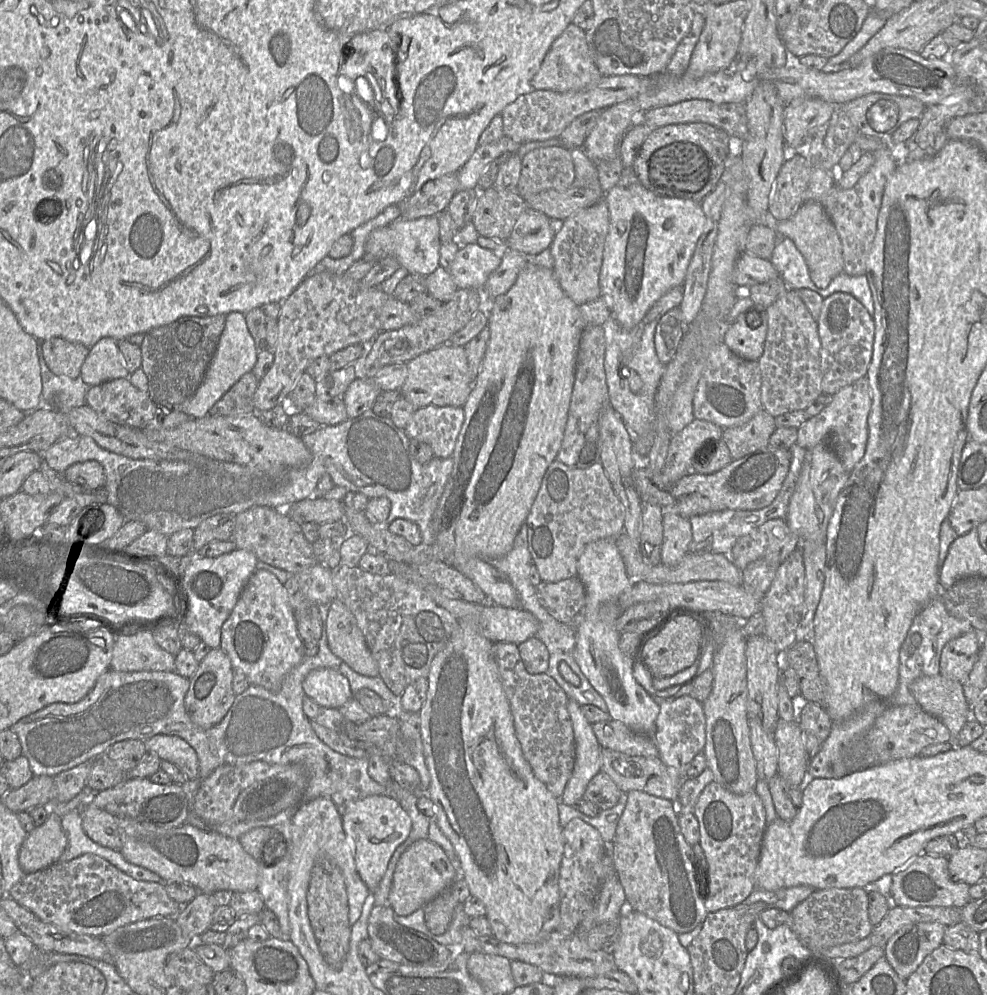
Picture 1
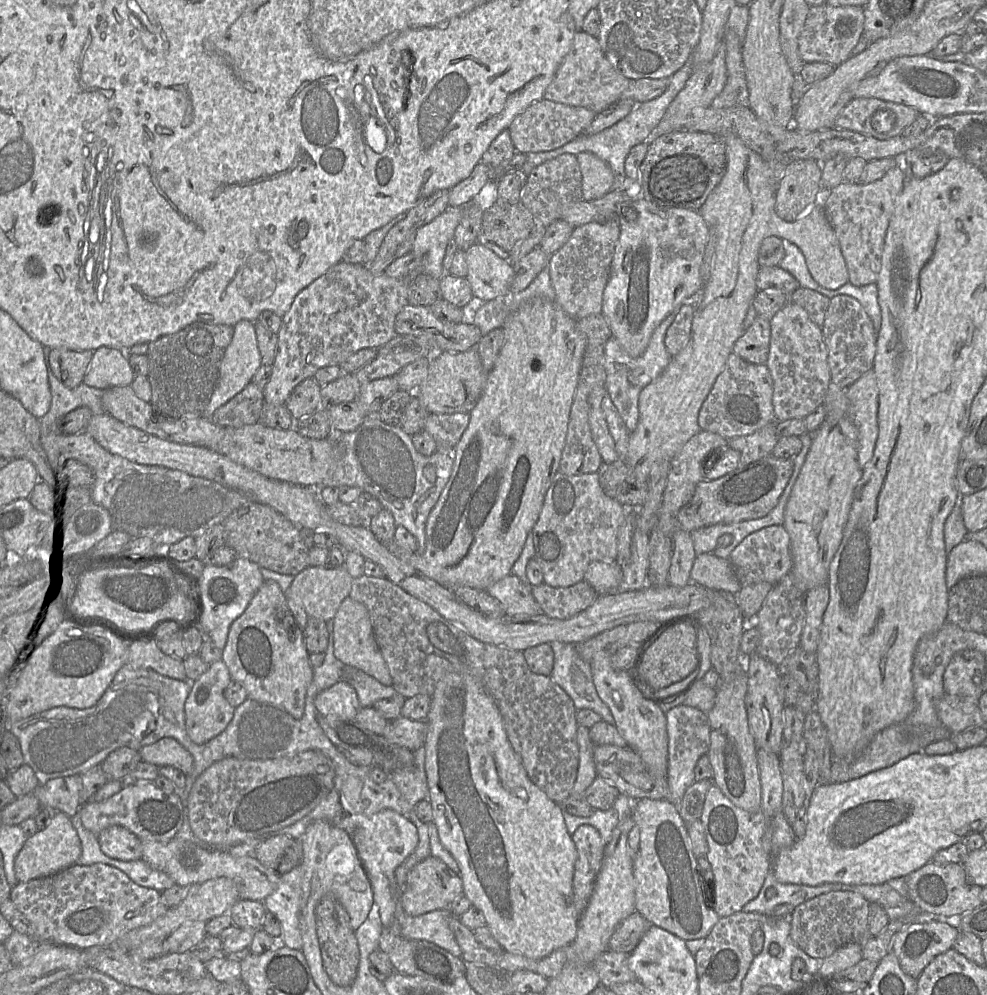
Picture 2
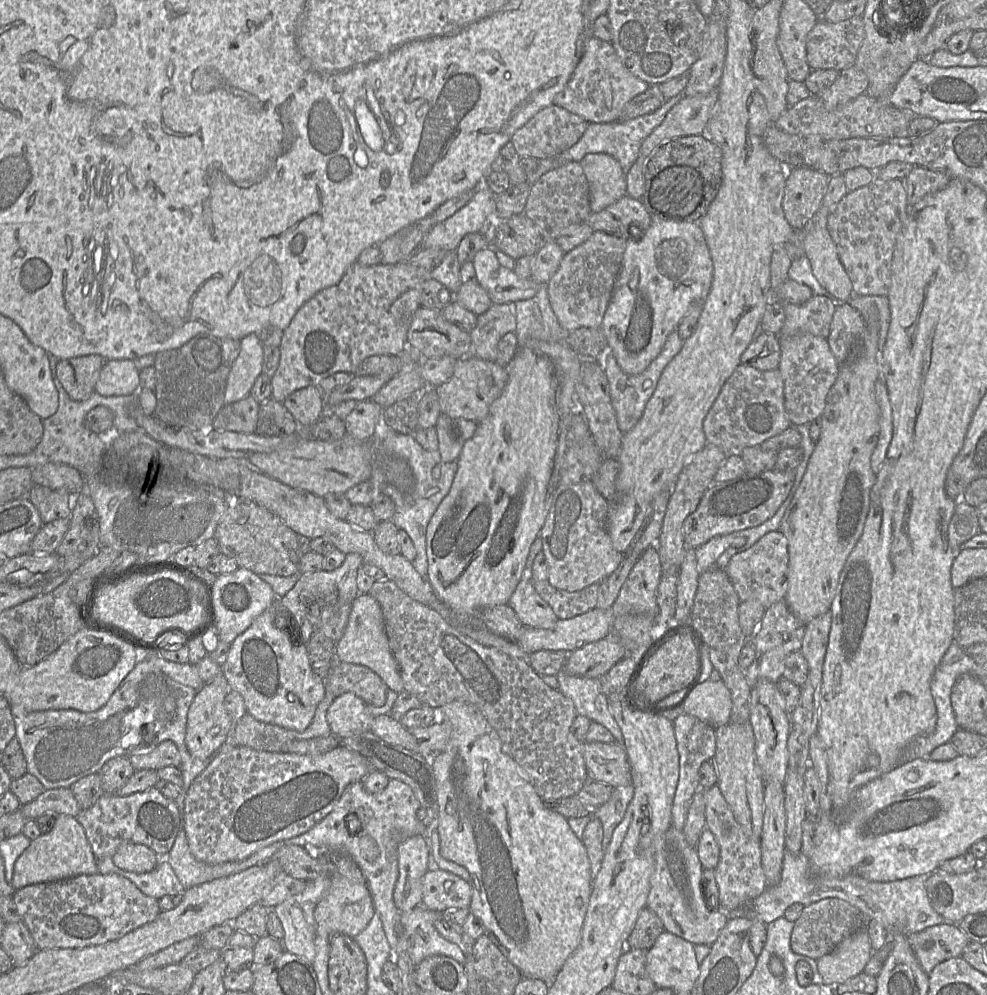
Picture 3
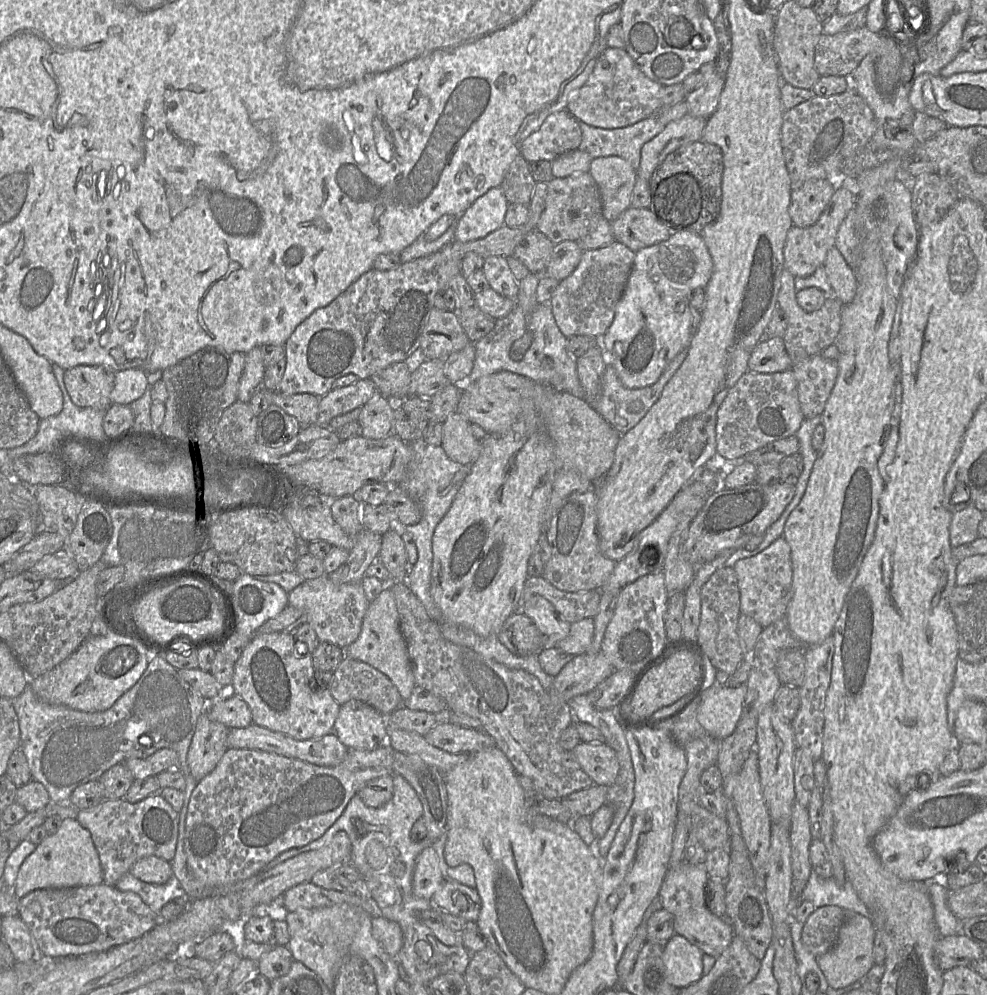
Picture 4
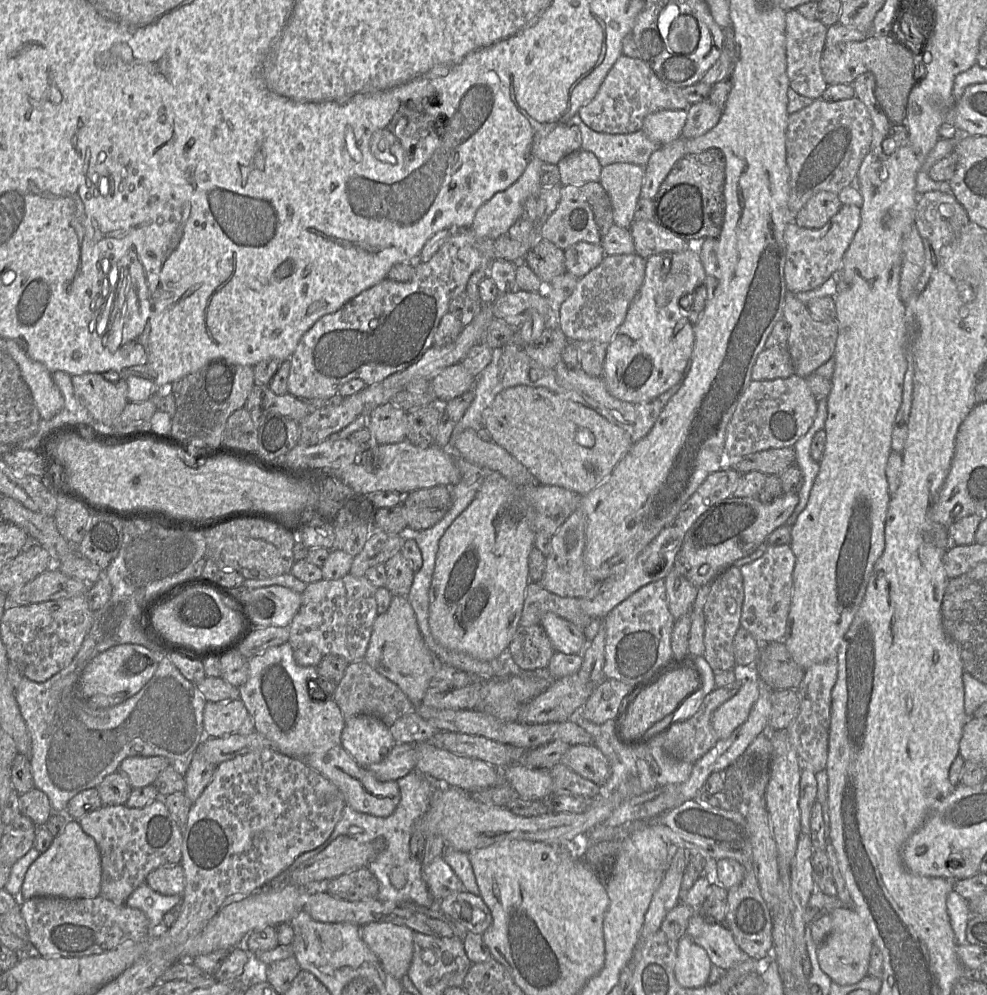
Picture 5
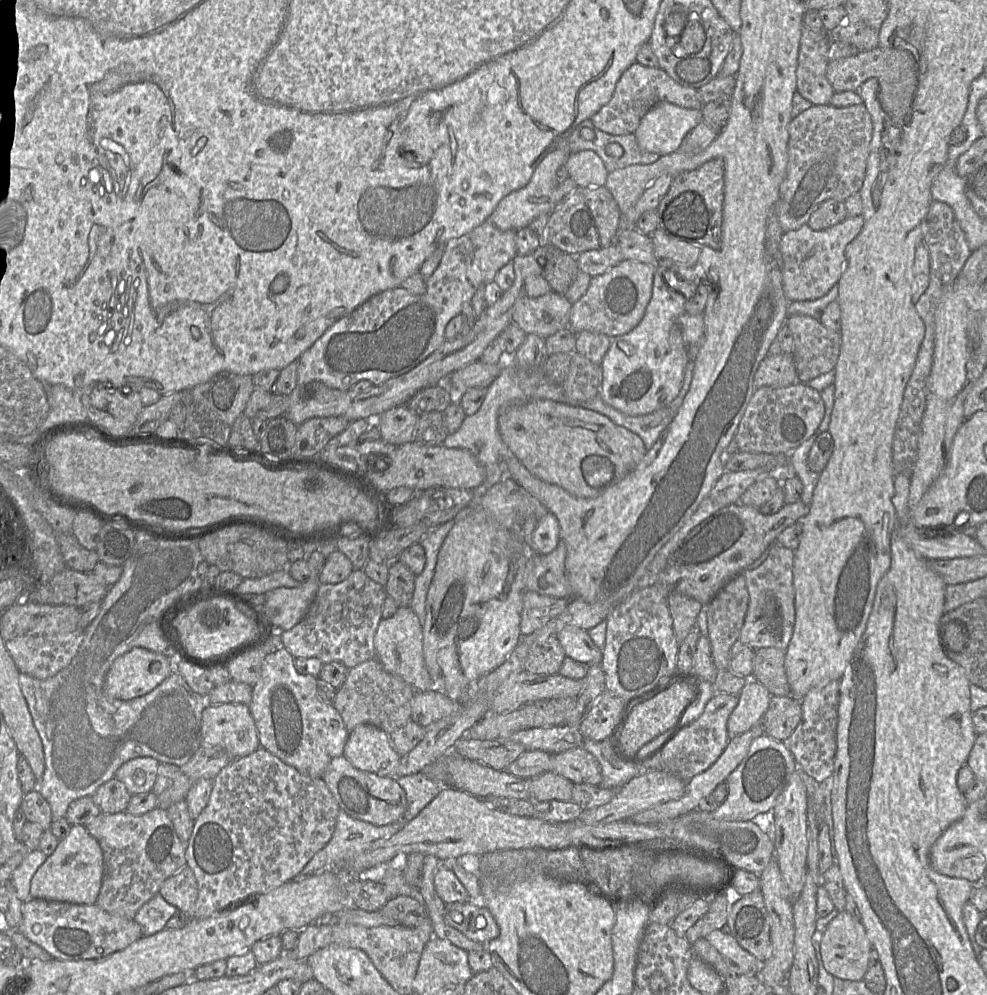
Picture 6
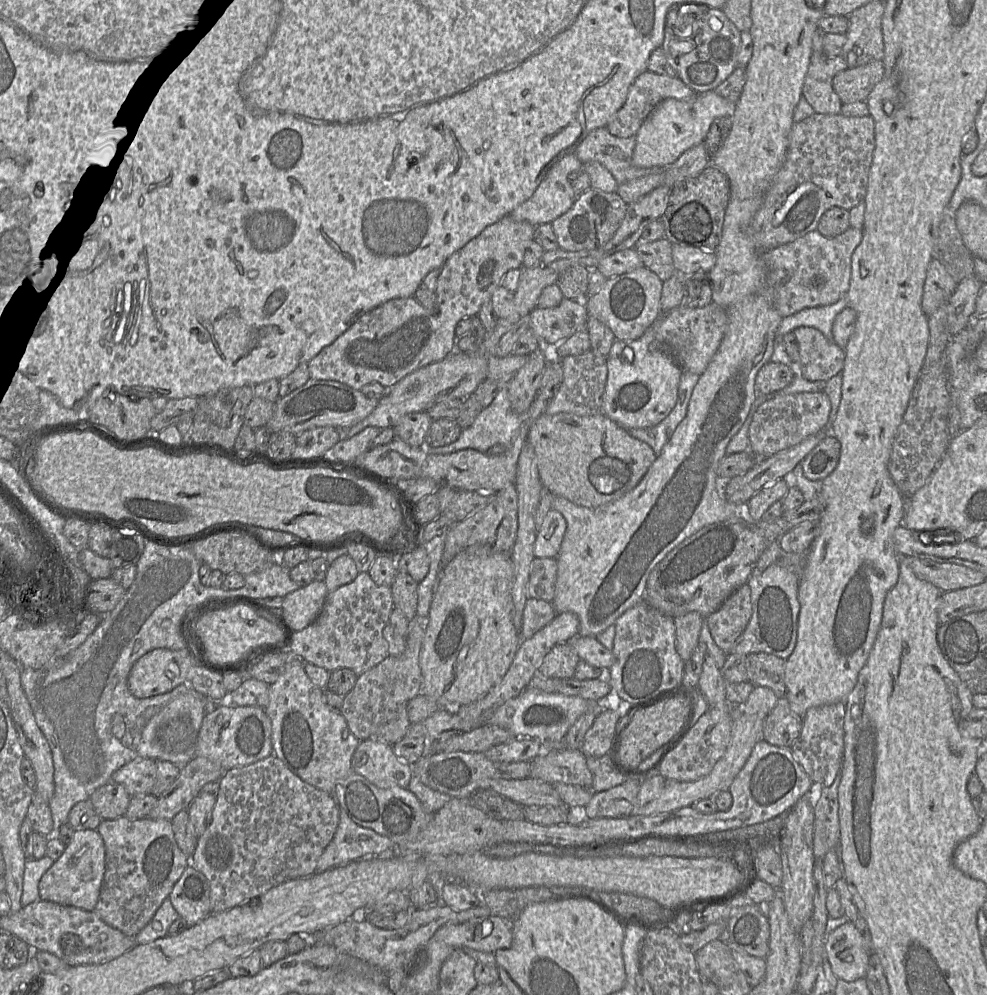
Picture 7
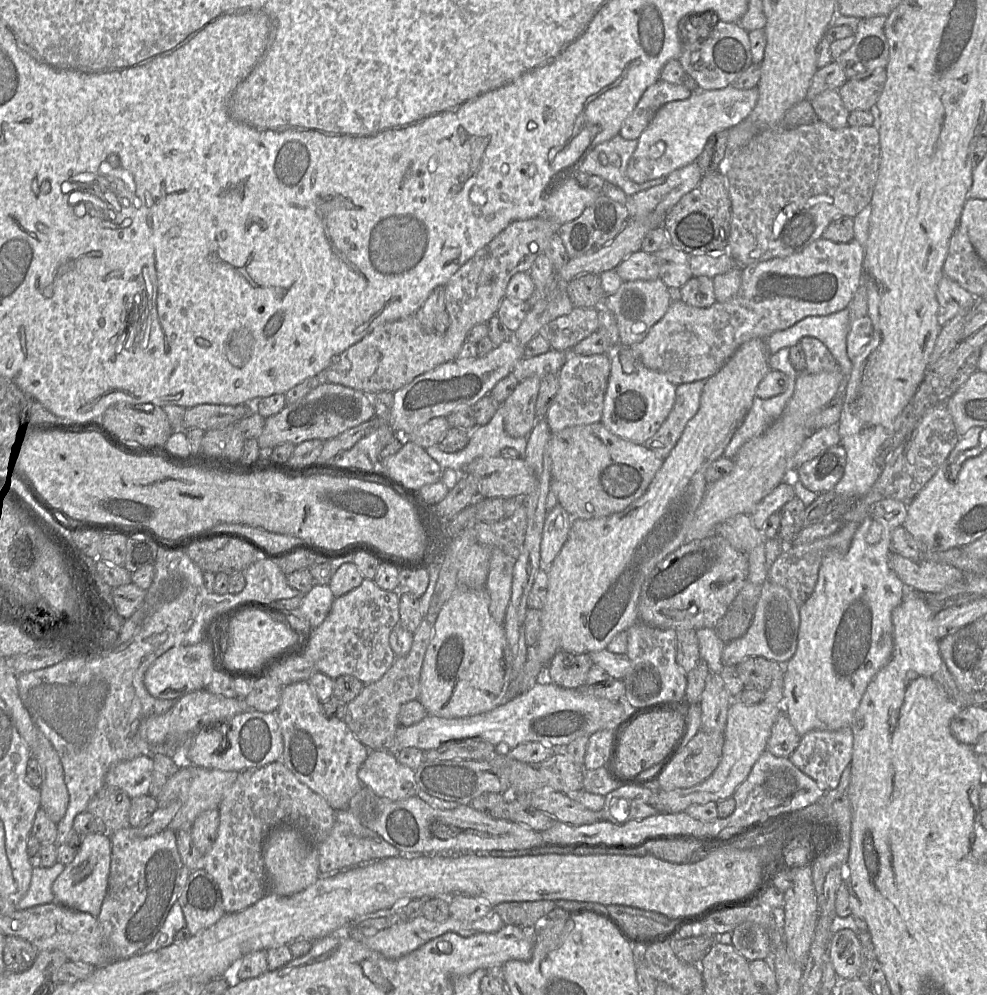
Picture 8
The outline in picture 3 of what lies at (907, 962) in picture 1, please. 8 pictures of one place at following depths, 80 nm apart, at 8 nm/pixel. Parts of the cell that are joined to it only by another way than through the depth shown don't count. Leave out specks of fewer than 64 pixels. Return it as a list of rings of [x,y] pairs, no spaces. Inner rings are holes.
[[[942,923],[907,936],[908,942],[926,973],[939,963],[961,957],[970,939],[955,925]]]

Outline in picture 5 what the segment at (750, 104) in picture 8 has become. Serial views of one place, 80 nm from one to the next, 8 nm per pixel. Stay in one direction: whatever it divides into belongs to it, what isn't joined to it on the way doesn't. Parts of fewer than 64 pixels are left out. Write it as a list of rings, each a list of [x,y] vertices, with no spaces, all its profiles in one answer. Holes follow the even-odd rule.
[[[661,110],[646,116],[641,130],[661,146],[681,137],[686,119],[686,110]]]

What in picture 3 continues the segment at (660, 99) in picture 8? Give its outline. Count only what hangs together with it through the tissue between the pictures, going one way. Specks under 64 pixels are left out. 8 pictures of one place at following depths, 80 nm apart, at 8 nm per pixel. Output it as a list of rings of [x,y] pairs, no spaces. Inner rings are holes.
[[[591,37],[572,76],[554,98],[554,104],[582,117],[589,123],[619,121],[626,104],[651,85],[634,76],[621,62],[611,43]]]

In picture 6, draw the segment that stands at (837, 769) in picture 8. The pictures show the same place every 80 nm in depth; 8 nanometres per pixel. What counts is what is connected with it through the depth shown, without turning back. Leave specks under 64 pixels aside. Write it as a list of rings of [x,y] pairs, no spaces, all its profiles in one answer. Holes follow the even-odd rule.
[[[830,681],[824,686],[810,689],[800,700],[802,710],[800,723],[785,742],[798,768],[818,784],[830,777],[834,769],[838,703],[838,681]]]

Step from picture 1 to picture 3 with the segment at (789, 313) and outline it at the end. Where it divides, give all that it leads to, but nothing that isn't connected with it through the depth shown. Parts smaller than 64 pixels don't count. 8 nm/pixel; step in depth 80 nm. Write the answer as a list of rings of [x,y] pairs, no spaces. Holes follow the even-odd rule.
[[[812,334],[789,337],[779,335],[781,358],[778,370],[784,381],[784,406],[792,426],[811,423],[821,417],[826,397],[835,383],[840,364],[833,355],[827,339]]]

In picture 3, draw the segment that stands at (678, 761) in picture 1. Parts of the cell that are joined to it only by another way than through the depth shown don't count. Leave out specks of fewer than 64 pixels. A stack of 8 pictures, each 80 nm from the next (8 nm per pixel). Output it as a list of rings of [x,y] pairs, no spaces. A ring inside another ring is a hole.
[[[688,714],[679,715],[672,723],[679,753],[679,779],[672,805],[672,826],[683,831],[690,802],[695,792],[700,788],[699,768],[704,762],[711,761],[715,755],[716,736],[715,728]]]

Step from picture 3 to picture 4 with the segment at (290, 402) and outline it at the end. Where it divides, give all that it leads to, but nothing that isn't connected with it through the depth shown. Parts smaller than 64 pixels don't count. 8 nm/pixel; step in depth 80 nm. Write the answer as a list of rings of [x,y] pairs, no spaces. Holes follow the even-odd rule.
[[[272,392],[271,404],[283,409],[287,414],[295,417],[303,426],[315,424],[319,411],[320,397],[310,393],[299,393],[285,396]]]

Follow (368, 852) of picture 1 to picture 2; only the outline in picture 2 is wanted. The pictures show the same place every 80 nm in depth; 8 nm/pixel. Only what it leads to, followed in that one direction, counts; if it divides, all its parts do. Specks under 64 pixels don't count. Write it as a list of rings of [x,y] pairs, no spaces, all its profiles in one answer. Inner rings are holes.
[[[391,809],[374,814],[351,835],[361,864],[369,878],[370,874],[385,874],[391,886],[395,885],[395,870],[416,850],[419,842],[418,832],[413,822],[406,816]]]

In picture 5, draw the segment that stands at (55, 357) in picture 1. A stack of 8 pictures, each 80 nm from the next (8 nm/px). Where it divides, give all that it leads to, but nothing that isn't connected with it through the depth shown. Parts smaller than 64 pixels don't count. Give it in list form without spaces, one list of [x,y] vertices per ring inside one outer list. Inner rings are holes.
[[[116,372],[72,376],[74,395],[98,422],[111,428],[129,402],[126,379]]]

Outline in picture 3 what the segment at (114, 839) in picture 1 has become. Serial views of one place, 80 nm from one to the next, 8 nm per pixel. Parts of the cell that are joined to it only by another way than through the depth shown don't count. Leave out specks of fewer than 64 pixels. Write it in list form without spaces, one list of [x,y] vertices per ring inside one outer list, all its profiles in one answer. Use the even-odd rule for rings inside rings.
[[[124,843],[119,846],[112,860],[123,870],[141,874],[153,871],[158,864],[159,857],[145,845]]]

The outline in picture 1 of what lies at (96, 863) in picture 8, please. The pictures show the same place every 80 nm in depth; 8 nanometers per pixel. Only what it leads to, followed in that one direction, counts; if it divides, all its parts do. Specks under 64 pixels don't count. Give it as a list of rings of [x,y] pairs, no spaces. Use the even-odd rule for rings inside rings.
[[[51,814],[44,824],[35,827],[22,843],[18,854],[25,874],[37,872],[58,862],[67,847],[61,816]]]

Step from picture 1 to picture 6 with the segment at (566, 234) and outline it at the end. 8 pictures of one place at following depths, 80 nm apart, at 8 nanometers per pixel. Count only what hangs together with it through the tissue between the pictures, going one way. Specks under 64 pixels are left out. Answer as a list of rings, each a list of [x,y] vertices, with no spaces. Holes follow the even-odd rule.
[[[628,259],[592,277],[586,293],[572,304],[568,328],[576,334],[591,331],[609,337],[630,332],[644,317],[652,296],[653,278],[654,266]]]

